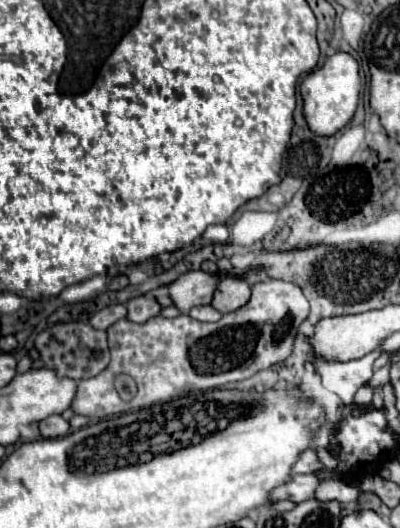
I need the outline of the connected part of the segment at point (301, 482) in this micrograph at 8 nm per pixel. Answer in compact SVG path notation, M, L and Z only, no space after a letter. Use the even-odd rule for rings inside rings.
M294 474L290 482L284 482L282 486L276 486L270 492L268 504L274 504L278 500L292 500L292 502L304 502L314 496L314 488L320 484L320 480L314 474Z

